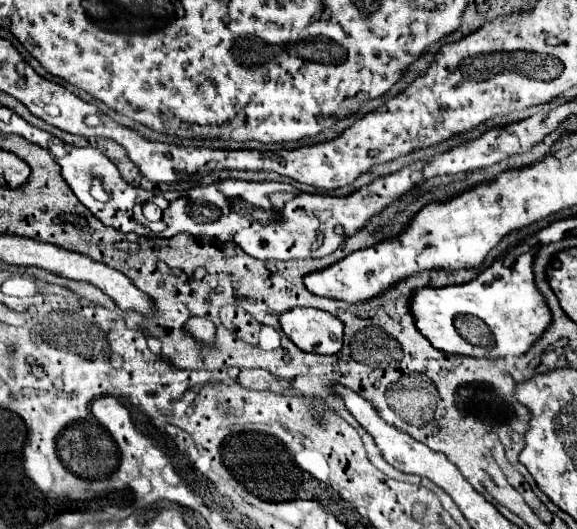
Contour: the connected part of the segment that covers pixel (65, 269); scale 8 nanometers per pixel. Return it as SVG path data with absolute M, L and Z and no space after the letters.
M36 241L36 243L24 243L24 247L16 247L16 265L22 265L22 267L40 267L40 269L46 269L50 273L56 273L56 275L62 275L62 277L68 277L68 279L92 283L94 287L98 287L100 291L104 291L110 299L114 299L114 303L122 311L136 311L142 317L152 317L156 313L154 299L150 295L146 295L144 291L140 291L124 273L120 273L120 271L116 271L116 269L112 269L112 267L108 267L104 263L98 263L94 259L88 259L88 257L84 257L80 253L56 247L52 243L48 245L44 241Z

